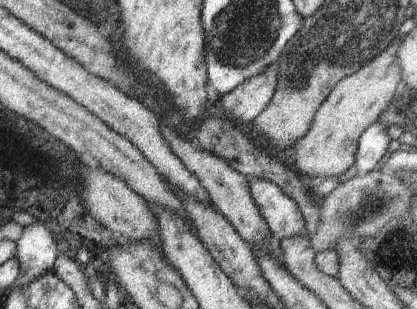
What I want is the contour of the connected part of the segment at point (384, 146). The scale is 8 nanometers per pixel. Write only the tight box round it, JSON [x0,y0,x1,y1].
[355,122,389,173]

